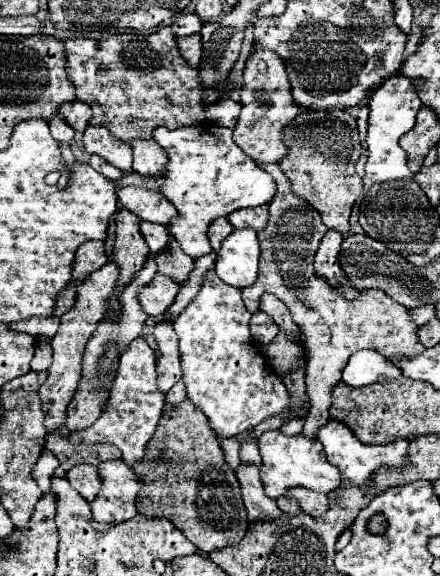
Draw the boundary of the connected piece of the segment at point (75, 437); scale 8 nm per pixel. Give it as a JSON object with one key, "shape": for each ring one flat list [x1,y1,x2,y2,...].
{"shape":[[140,336,136,338,120,356,116,378,110,388,110,398,106,402,106,408,102,410,100,418,84,428,68,434,70,444,114,444,122,452,122,460,128,466,134,466,144,458,146,444,154,436,158,422,162,418,164,408,164,394,156,390,156,370,154,370,154,350,148,346,148,342]]}

